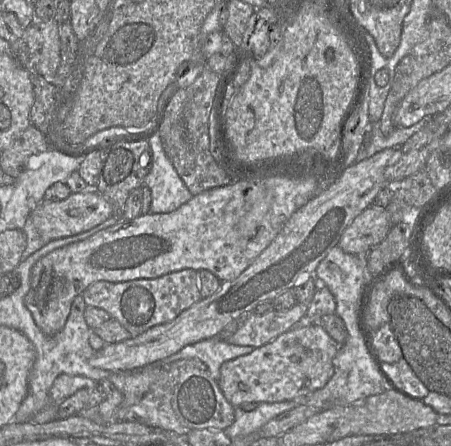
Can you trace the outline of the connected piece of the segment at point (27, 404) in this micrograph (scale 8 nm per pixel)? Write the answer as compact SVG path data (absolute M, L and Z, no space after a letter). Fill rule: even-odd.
M81 293L73 300L69 316L61 331L52 336L43 334L34 338L37 356L29 375L29 395L21 405L18 414L16 414L16 419L19 420L22 415L26 415L26 418L31 420L32 416L43 408L50 404L56 404L50 403L49 390L54 380L62 373L70 376L78 375L91 378L97 382L107 379L112 373L89 364L89 360L96 351L89 343L89 335L92 331L84 318L85 307L86 304Z

